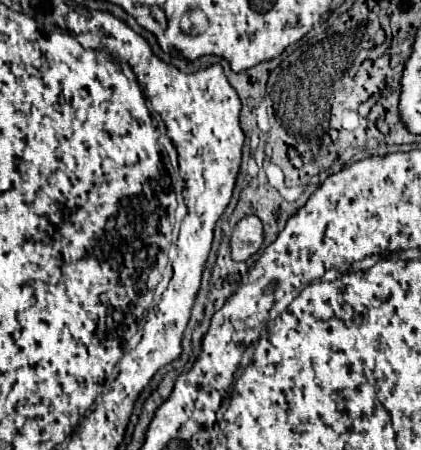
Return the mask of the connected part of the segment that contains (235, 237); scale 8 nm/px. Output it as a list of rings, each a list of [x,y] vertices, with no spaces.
[[[245,215],[231,235],[231,255],[235,261],[249,259],[263,243],[263,227],[257,215]]]

